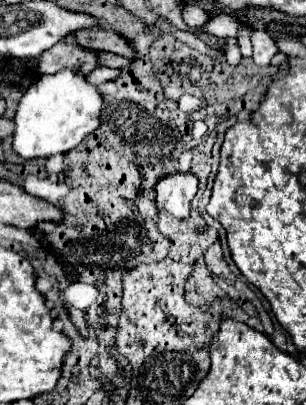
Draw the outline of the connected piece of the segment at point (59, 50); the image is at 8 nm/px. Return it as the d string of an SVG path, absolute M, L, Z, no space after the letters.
M60 40L52 48L42 52L38 70L42 74L56 74L62 68L72 68L80 74L90 74L98 66L98 56L90 50L80 48L70 40Z

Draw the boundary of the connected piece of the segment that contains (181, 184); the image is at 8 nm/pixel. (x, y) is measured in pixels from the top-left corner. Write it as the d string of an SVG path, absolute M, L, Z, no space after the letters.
M192 172L166 176L154 188L156 188L158 210L164 210L178 220L188 218L190 202L198 192L198 178Z

